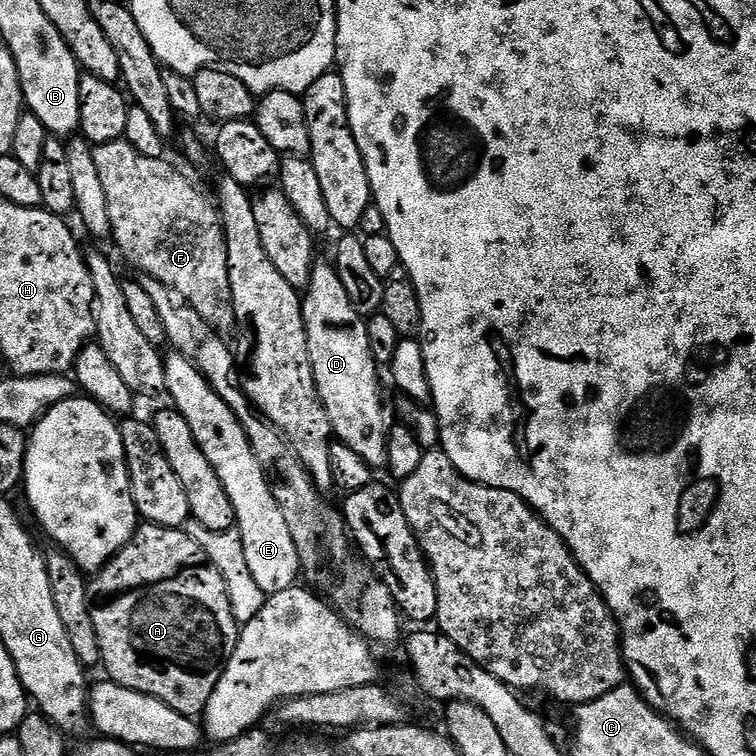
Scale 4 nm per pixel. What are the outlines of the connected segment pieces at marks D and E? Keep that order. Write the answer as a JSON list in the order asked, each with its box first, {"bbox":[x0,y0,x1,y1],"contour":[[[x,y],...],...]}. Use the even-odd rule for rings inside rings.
[{"bbox":[302,262,390,470],"contour":[[[317,262],[312,266],[310,282],[302,296],[304,305],[304,325],[308,335],[308,353],[314,370],[314,382],[320,395],[322,406],[332,423],[335,439],[354,450],[372,470],[383,469],[388,462],[388,430],[390,421],[384,413],[384,396],[380,393],[380,376],[378,366],[370,354],[368,321],[354,310],[342,278],[338,278],[335,263]]]},{"bbox":[164,354,302,594],"contour":[[[172,354],[172,357],[164,360],[164,387],[167,395],[172,395],[171,403],[182,414],[182,418],[190,422],[190,430],[194,430],[194,438],[200,443],[202,454],[210,458],[210,466],[214,466],[226,494],[230,494],[230,502],[236,515],[235,528],[242,534],[242,550],[246,550],[246,566],[250,566],[254,582],[258,582],[258,586],[262,586],[266,594],[293,587],[299,581],[296,579],[302,576],[300,555],[294,546],[294,538],[290,538],[290,526],[286,526],[286,518],[282,518],[282,510],[278,510],[272,485],[264,475],[262,466],[246,438],[246,430],[238,422],[234,410],[230,410],[230,406],[226,406],[222,398],[218,398],[218,394],[208,385],[204,375],[187,358],[179,354]]]}]

